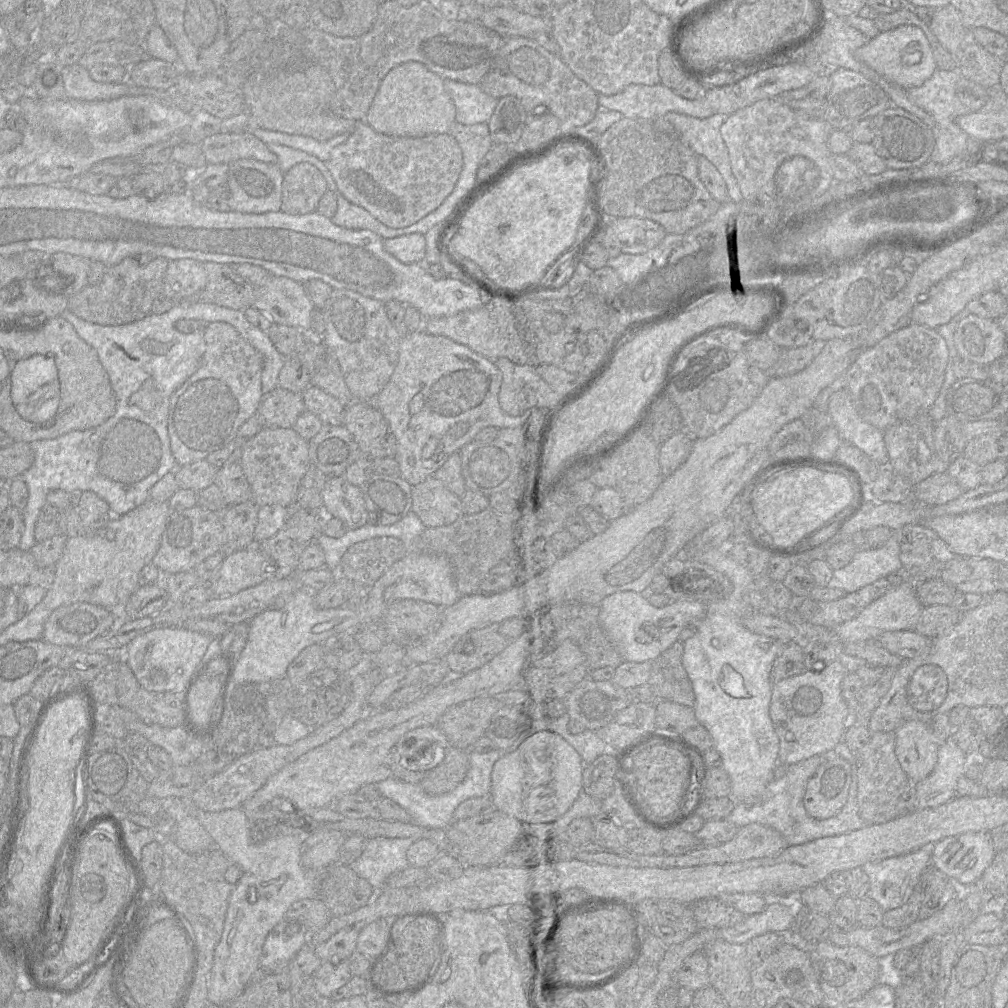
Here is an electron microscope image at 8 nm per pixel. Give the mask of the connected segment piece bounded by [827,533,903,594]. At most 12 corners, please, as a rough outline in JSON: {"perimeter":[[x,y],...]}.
{"perimeter":[[894,533],[857,550],[827,587],[849,594],[902,569]]}

